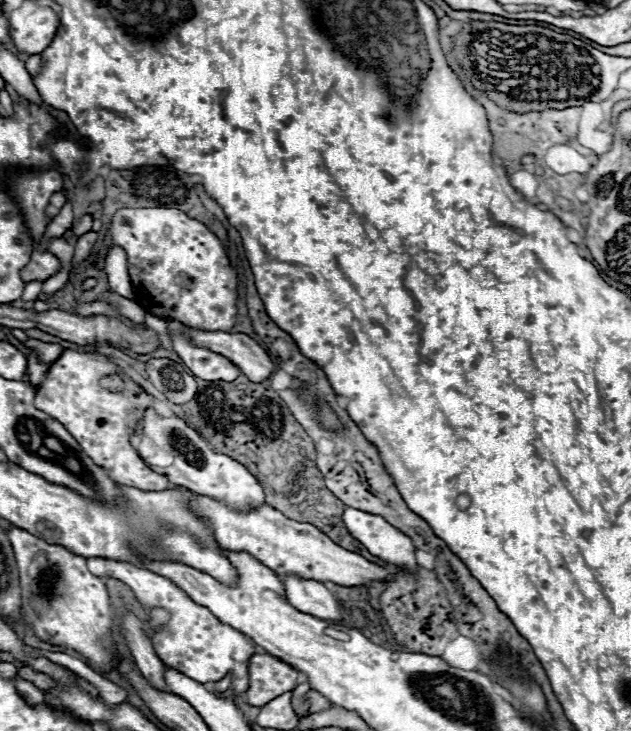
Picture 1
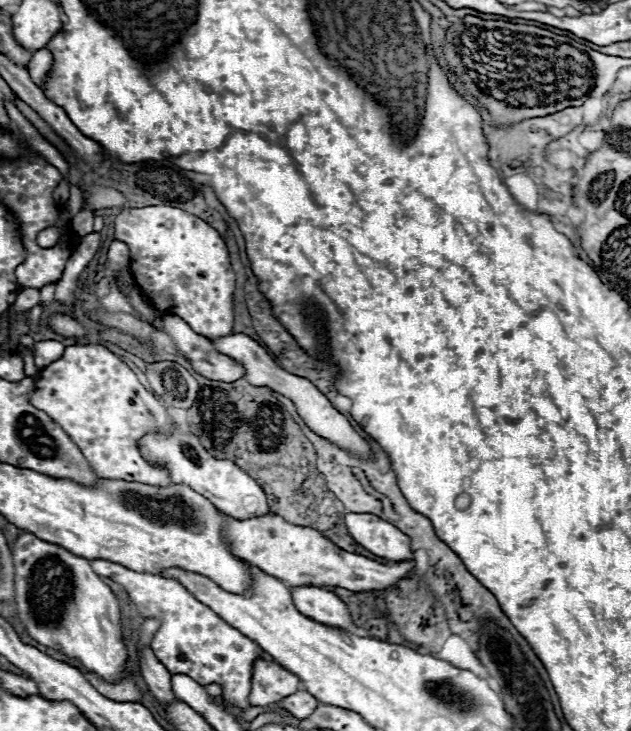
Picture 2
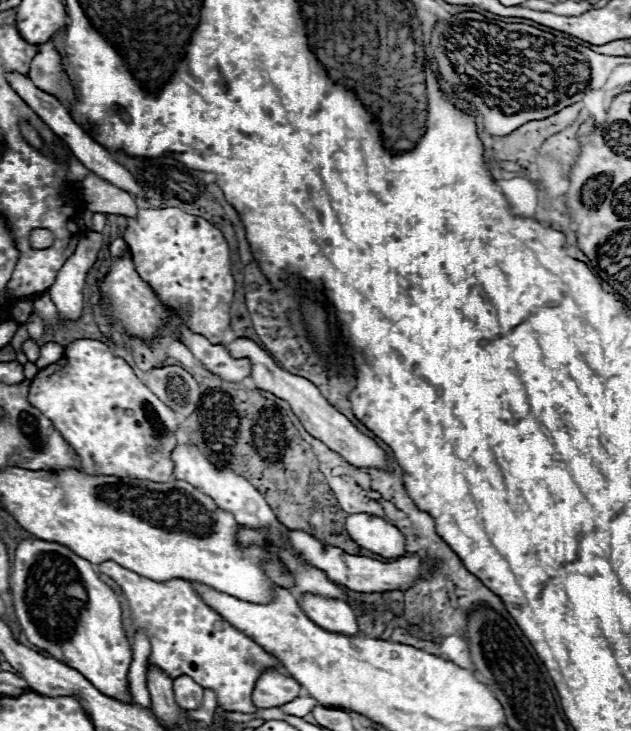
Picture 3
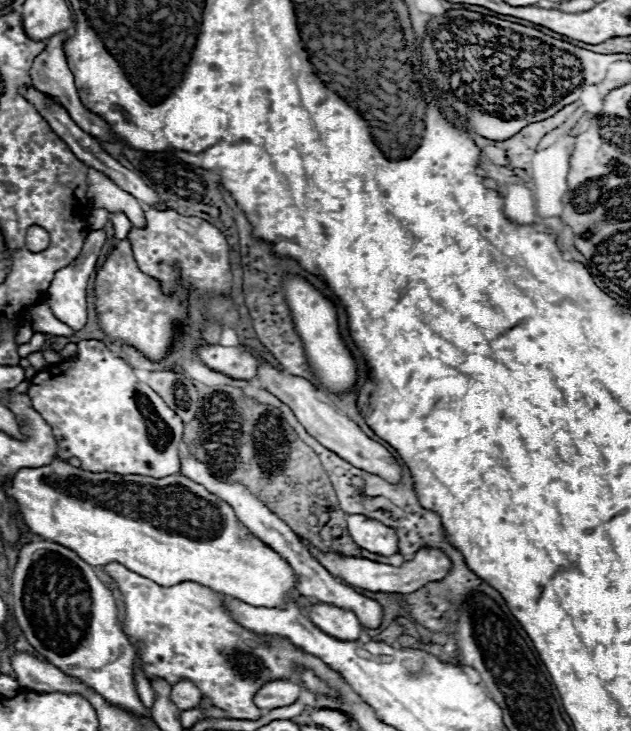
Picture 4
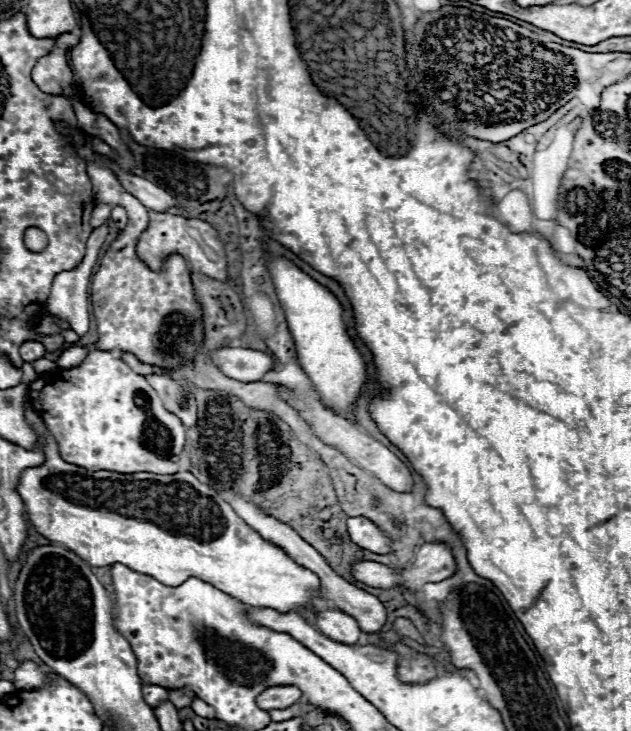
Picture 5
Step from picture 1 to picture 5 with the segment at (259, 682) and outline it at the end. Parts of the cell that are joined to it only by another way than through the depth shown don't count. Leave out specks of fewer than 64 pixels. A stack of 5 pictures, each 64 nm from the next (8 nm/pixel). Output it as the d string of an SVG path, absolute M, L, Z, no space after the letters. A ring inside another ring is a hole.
M272 686L264 690L258 698L256 704L262 710L284 710L300 700L302 692L296 686Z

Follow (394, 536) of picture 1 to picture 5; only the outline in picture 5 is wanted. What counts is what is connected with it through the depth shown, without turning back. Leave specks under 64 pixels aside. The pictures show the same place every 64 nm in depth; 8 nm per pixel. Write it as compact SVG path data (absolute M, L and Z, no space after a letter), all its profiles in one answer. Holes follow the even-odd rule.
M362 516L348 518L348 532L350 532L352 542L358 544L360 548L366 548L374 554L388 554L390 552L390 540L368 518L362 518Z

